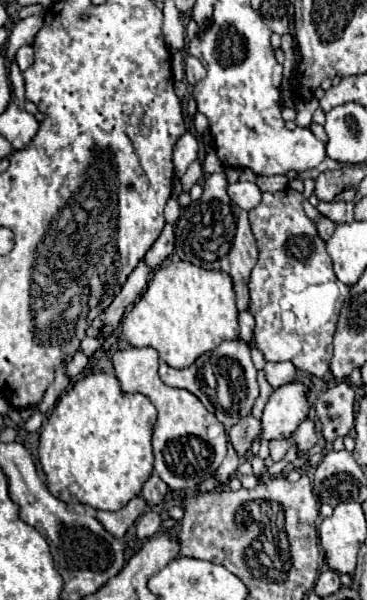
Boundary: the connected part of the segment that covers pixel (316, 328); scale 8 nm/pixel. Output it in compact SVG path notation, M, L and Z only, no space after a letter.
M291 187L277 193L263 193L261 203L249 211L249 223L259 249L259 261L253 267L249 279L249 311L255 317L257 349L263 353L265 361L291 361L299 371L321 379L329 371L329 361L333 355L331 343L337 329L339 309L343 305L343 299L349 295L349 287L335 277L331 259L325 251L325 243L319 239L313 221L309 221L303 211L301 193L293 191Z

